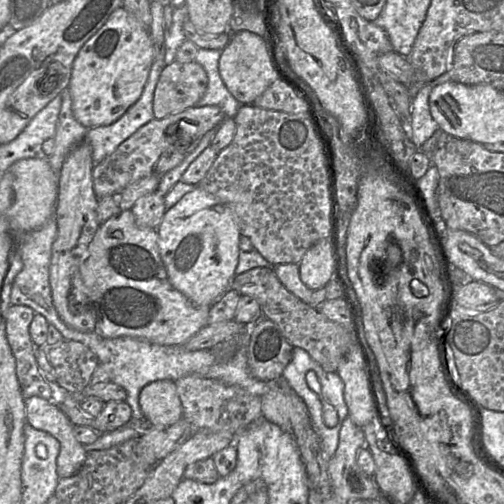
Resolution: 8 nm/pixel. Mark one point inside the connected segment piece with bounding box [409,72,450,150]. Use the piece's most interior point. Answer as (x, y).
(422, 126)

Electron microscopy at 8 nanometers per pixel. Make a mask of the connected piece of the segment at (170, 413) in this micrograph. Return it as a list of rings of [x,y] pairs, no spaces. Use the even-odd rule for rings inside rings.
[[[158,380],[146,385],[140,392],[139,405],[152,427],[168,427],[183,418],[181,401],[172,380]]]

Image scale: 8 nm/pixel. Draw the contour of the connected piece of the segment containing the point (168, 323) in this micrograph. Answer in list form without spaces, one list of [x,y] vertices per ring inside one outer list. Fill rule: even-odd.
[[[131,209],[110,217],[99,226],[85,259],[72,276],[68,304],[73,313],[84,312],[92,305],[96,310],[95,331],[104,338],[131,337],[164,346],[184,345],[208,325],[211,308],[193,303],[171,285],[160,255],[157,229],[139,227]]]

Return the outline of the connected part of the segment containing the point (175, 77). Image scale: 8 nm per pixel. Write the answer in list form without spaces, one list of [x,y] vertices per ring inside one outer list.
[[[174,61],[162,70],[154,91],[153,113],[156,119],[193,107],[208,85],[204,68],[196,61]]]

